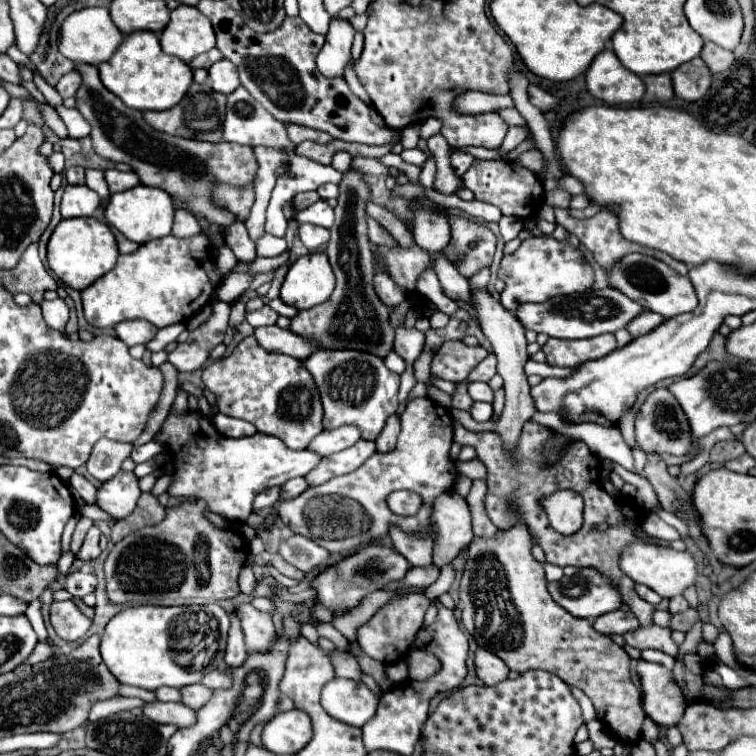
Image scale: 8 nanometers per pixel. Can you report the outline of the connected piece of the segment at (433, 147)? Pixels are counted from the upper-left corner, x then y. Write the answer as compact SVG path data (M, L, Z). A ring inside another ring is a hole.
M435 134L435 136L431 136L431 138L427 140L427 144L429 144L431 156L433 156L435 162L437 162L437 170L451 170L451 168L449 168L449 152L451 152L451 148L449 148L449 144L445 142L445 138L443 138L441 134Z

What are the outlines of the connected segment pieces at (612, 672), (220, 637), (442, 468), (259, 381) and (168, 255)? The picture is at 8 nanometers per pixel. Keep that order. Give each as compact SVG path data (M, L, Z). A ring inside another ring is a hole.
M517 518L507 530L497 530L495 536L475 536L469 544L469 558L459 588L459 602L463 610L463 626L477 640L481 648L497 654L509 670L525 672L525 668L539 668L565 678L571 686L581 688L593 704L603 704L603 720L611 722L611 732L625 744L635 744L641 736L645 712L641 708L641 690L631 680L631 658L609 636L597 632L589 620L575 618L561 608L547 590L543 564L531 556L531 534L527 524Z
M141 604L133 608L125 608L115 614L105 632L101 636L101 656L109 670L121 684L139 686L145 690L157 690L161 686L189 686L201 682L201 678L225 666L225 646L229 632L229 616L219 604L203 604L203 606L151 606Z
M417 398L407 404L405 412L401 414L401 434L397 440L397 446L391 452L375 452L371 458L365 460L357 470L345 476L335 476L333 480L321 484L321 486L311 486L303 494L299 494L293 500L285 500L279 504L279 516L281 520L301 536L307 536L315 544L323 546L329 552L357 552L373 542L381 542L389 536L389 526L399 526L405 534L415 534L419 538L433 538L433 524L431 524L431 514L433 514L433 502L437 496L449 492L449 488L455 488L457 482L457 468L455 462L449 458L449 450L453 444L453 418L447 408L441 404L435 404L433 400ZM395 490L413 490L423 496L423 506L415 516L397 516L387 508L387 496Z
M255 336L239 342L231 356L203 368L203 384L217 396L219 412L251 422L259 432L273 434L293 450L305 450L323 430L323 404L313 376L297 358L267 352Z
M197 234L193 238L175 238L165 236L153 242L145 242L135 254L119 256L115 268L95 280L91 286L81 290L83 298L83 312L85 320L95 328L115 328L123 320L147 320L157 328L165 328L177 322L187 322L193 314L197 314L203 304L209 304L215 288L219 286L221 276L213 272L213 258L211 258L211 244L205 234Z

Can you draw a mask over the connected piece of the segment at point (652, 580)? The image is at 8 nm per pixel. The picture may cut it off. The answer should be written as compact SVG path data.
M633 544L621 554L621 570L637 584L645 584L663 598L681 596L689 586L697 584L697 562L689 552L677 552L673 548L657 548L649 544Z

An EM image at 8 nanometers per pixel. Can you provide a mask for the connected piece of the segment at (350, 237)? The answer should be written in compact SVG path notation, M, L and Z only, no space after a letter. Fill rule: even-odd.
M349 168L343 174L343 180L339 182L339 196L335 206L335 222L331 226L331 240L327 244L327 258L331 262L331 268L337 278L337 286L331 294L331 298L319 306L313 306L309 310L299 310L299 314L291 320L289 330L297 334L305 334L309 338L315 338L323 344L323 348L355 348L365 350L369 354L381 354L385 358L393 350L393 338L395 332L389 326L389 308L379 302L379 298L373 292L373 276L377 270L373 270L373 256L371 256L371 242L367 238L367 202L371 200L371 186L365 182L363 172Z

